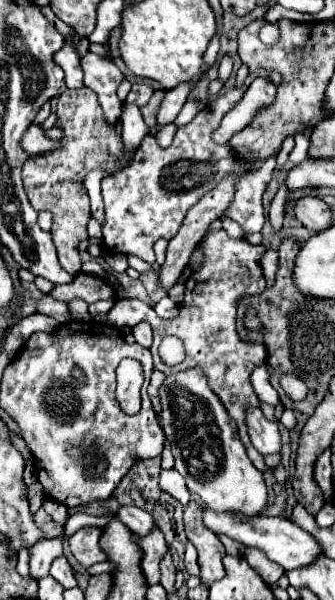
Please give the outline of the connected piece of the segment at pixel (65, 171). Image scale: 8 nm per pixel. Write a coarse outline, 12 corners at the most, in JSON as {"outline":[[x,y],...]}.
{"outline":[[92,89],[58,99],[62,147],[22,167],[32,207],[54,215],[62,267],[80,273],[94,167],[122,169],[122,139]]}

